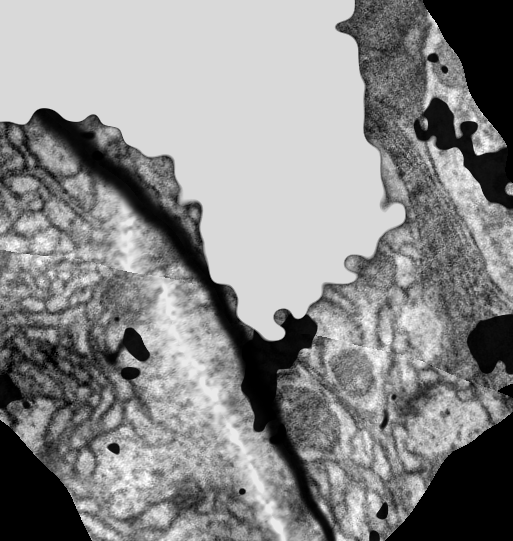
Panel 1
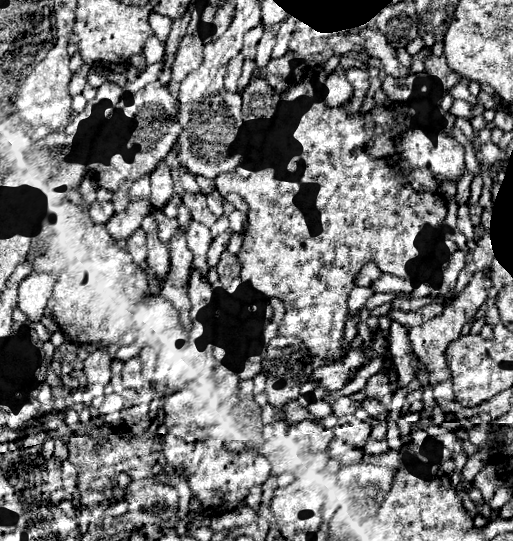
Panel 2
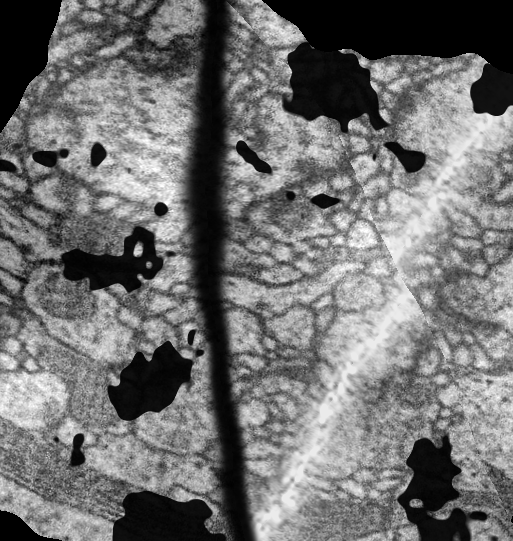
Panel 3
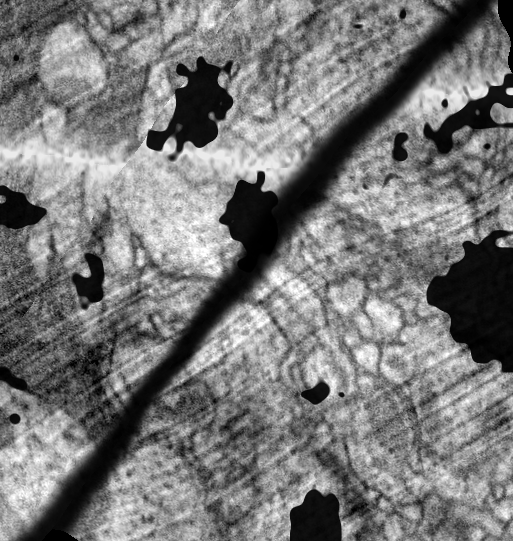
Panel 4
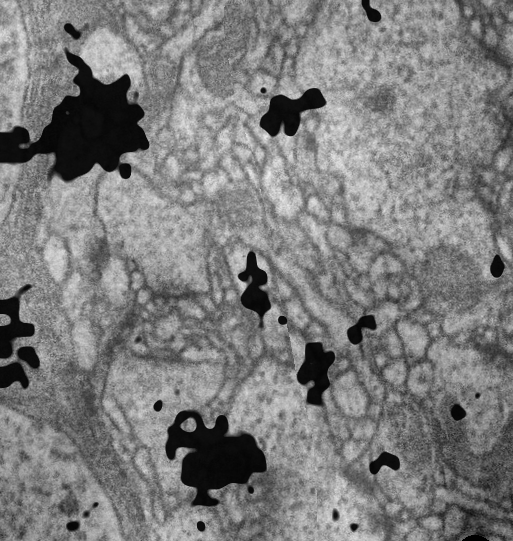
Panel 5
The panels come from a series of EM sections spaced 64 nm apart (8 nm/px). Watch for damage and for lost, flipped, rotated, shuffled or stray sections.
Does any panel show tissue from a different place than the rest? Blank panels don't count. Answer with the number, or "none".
none

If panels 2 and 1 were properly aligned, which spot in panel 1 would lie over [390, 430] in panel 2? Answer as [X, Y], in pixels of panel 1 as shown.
[43, 278]

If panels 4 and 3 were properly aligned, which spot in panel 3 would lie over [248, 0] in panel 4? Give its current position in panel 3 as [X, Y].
[25, 240]

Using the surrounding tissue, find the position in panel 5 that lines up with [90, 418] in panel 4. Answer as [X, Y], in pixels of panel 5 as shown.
[79, 435]

